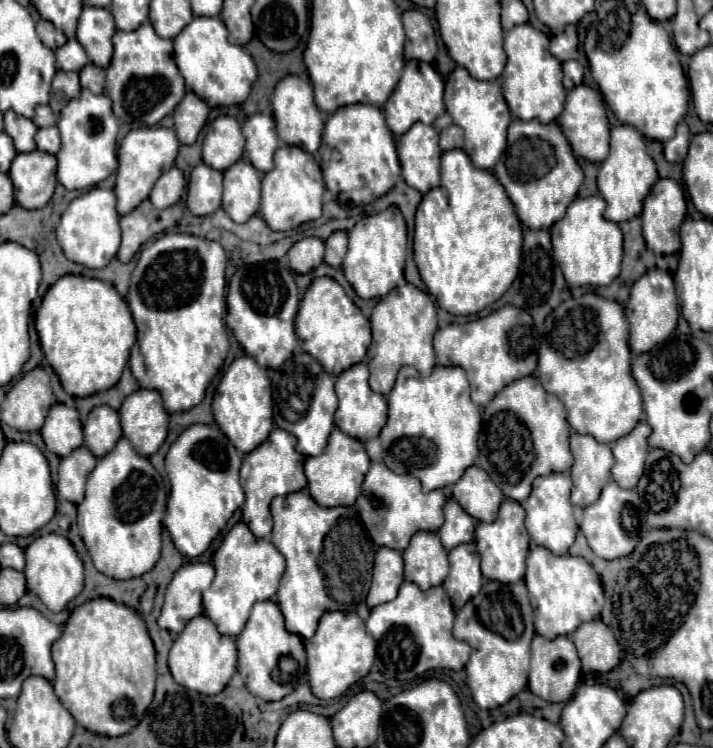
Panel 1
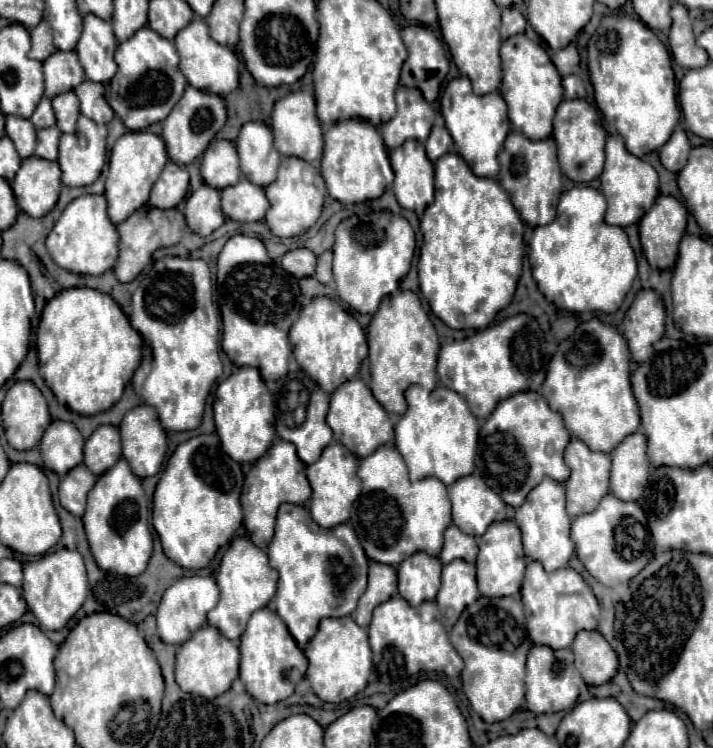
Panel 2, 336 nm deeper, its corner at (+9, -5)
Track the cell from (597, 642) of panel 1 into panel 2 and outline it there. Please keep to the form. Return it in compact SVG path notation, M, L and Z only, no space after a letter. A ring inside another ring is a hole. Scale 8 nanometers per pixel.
M580 631L572 643L576 669L588 685L604 685L618 671L618 657L598 631Z

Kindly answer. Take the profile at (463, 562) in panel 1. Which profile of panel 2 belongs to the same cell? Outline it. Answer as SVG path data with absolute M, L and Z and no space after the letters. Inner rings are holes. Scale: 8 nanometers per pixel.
M456 559L442 569L442 585L436 597L436 605L446 617L446 627L452 627L464 607L478 599L476 567L474 563Z

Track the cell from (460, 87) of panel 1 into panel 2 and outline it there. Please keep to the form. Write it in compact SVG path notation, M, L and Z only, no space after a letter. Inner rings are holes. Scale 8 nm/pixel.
M456 77L446 85L440 97L440 109L446 121L446 127L454 139L456 153L472 167L472 173L478 177L496 177L500 171L498 153L504 147L506 135L510 133L508 107L502 95L494 91L494 93L478 97L474 95L468 77Z

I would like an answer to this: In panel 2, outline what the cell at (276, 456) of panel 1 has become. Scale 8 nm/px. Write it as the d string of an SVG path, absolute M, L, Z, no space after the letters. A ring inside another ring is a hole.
M276 439L272 443L272 447L266 451L266 455L262 459L258 459L258 463L246 475L242 497L240 497L242 509L244 509L244 527L248 529L254 545L258 545L260 549L266 551L268 545L264 545L264 543L272 541L278 507L282 503L304 505L310 499L312 489L308 487L308 479L306 479L304 471L306 471L306 465L296 455L296 447L292 447L292 443L288 443L288 441Z

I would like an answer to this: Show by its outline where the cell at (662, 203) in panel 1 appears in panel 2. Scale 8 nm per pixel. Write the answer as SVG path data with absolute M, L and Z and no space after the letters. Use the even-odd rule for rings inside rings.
M660 195L642 217L638 223L640 243L652 269L662 271L674 267L678 243L686 231L686 219L688 211L684 205L670 195Z

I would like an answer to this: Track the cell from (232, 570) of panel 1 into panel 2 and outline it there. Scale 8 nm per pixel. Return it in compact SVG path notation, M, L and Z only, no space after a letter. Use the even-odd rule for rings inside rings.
M236 537L236 539L232 539L228 551L222 557L220 569L216 573L216 583L220 589L220 601L208 613L208 623L212 627L220 629L220 633L224 637L238 641L246 629L248 617L254 611L266 607L270 603L270 599L274 597L278 575L276 575L276 569L270 567L268 555L260 547L256 547L248 537Z

